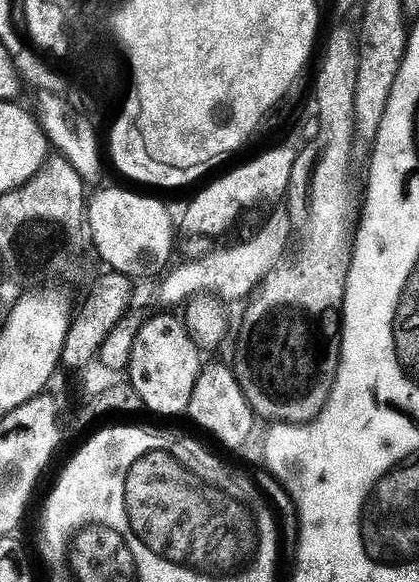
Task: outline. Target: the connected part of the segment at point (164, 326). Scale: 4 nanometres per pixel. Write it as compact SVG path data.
M155 315L148 319L139 331L132 348L129 383L141 395L148 410L163 417L186 414L191 407L193 391L197 387L199 374L205 368L205 360L199 345L182 320L175 317Z

